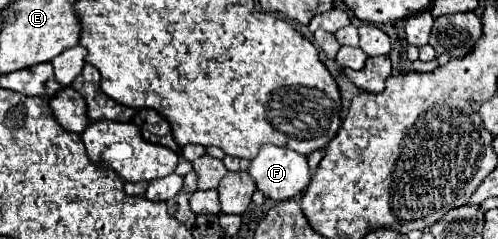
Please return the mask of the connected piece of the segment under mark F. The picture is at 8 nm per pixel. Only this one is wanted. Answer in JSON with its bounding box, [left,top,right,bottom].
[249,145,311,201]

